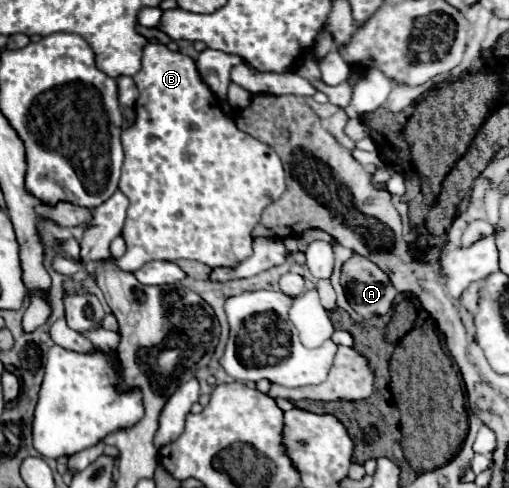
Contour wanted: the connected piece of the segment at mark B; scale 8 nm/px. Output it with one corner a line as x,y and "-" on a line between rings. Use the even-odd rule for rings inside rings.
148,43
144,47
144,55
142,55
142,69
134,75
136,87
140,91
140,97
134,105
136,109
136,121
132,127
122,131
122,147
124,147
124,165
122,165
122,177
120,177
120,191
130,199
130,207
128,207
128,217
126,217
126,225
122,229
122,237
128,245
128,251
124,257
116,259
116,265
122,271
138,271
144,263
154,261
154,259
164,259
164,261
174,261
174,259
194,259
194,261
202,261
208,263
210,267
236,267
240,265
244,259
248,259
252,255
252,229
256,227
262,209
280,199
280,195
286,189
286,173
282,167
280,157
276,155
276,151
272,147
268,147
266,143
250,137
248,133
240,131
234,121
230,121
222,109
220,103
216,99
216,95
212,95
212,91
208,91
208,87
204,87
204,81
200,79
198,71
196,71
196,63
188,57
182,55
180,51
170,51
166,45
162,43

